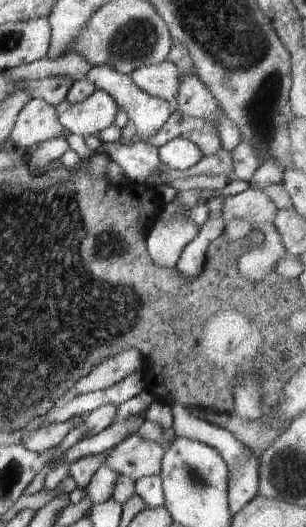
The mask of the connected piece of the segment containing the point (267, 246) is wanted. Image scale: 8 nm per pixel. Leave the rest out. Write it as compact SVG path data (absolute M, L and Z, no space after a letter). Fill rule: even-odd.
M252 222L252 230L260 230L265 241L239 258L239 271L251 281L265 279L273 271L276 261L286 252L281 245L279 234L272 223Z

